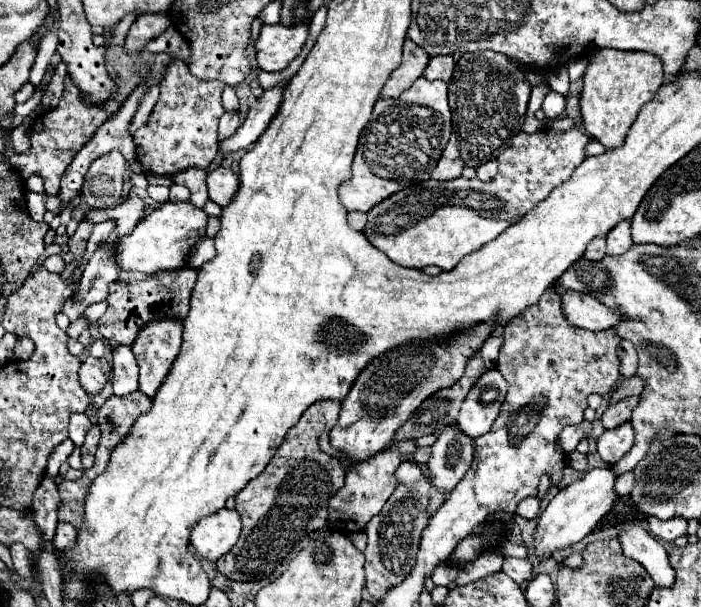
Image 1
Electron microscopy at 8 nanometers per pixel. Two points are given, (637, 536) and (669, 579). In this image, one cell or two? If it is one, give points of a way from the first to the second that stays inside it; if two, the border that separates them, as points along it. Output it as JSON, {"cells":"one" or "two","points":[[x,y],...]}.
{"cells":"one","points":[[654,550]]}

